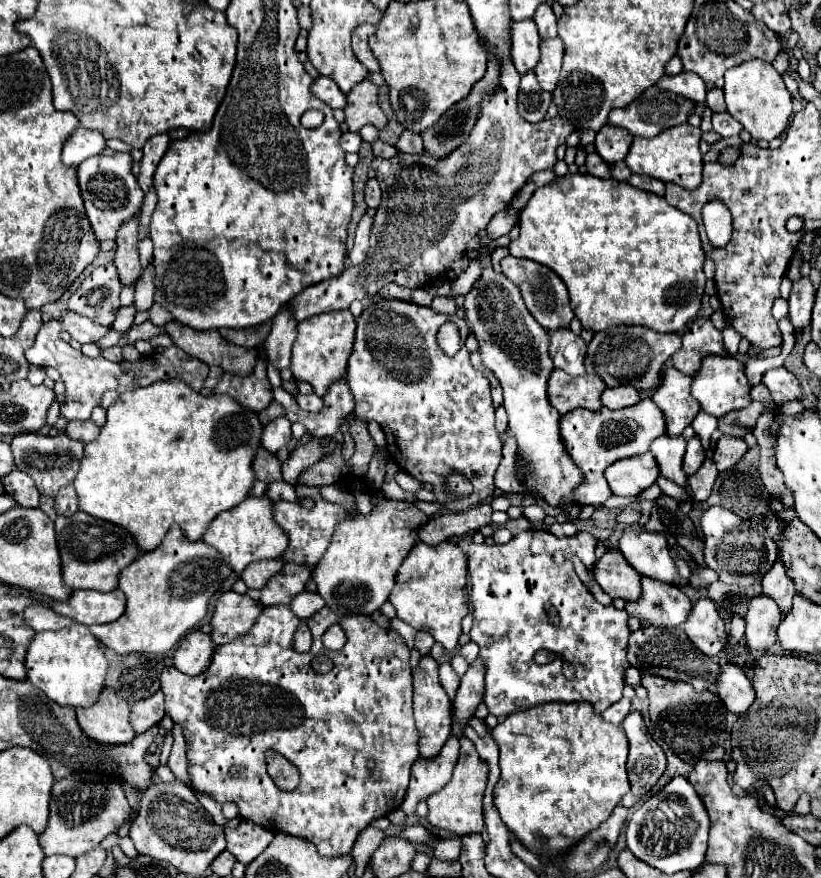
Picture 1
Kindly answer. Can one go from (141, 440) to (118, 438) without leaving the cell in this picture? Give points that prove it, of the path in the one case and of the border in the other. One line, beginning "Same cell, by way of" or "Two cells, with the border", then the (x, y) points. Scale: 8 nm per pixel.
Same cell, by way of (129, 440)

